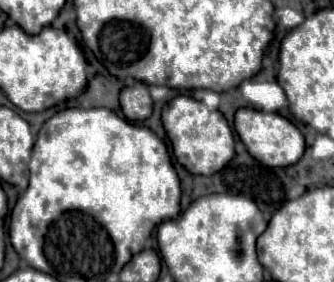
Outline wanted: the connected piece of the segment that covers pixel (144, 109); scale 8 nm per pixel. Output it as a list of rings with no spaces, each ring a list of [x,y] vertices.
[[[134,83],[130,87],[124,87],[120,93],[120,105],[122,113],[130,121],[144,121],[152,115],[152,97],[148,93],[146,83]]]

